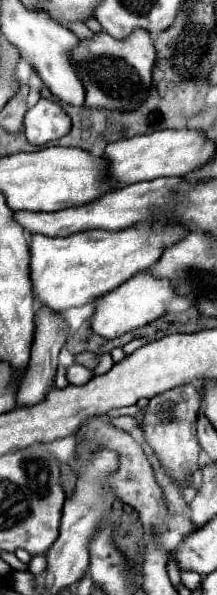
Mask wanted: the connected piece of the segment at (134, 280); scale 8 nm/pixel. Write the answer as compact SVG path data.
M143 271L131 277L131 281L125 281L111 293L105 293L103 297L95 299L95 311L89 319L91 331L95 335L101 335L105 339L115 339L127 331L139 329L151 321L161 319L167 313L167 305L171 299L175 299L175 287L169 281L159 281L159 277L151 277L151 273Z

